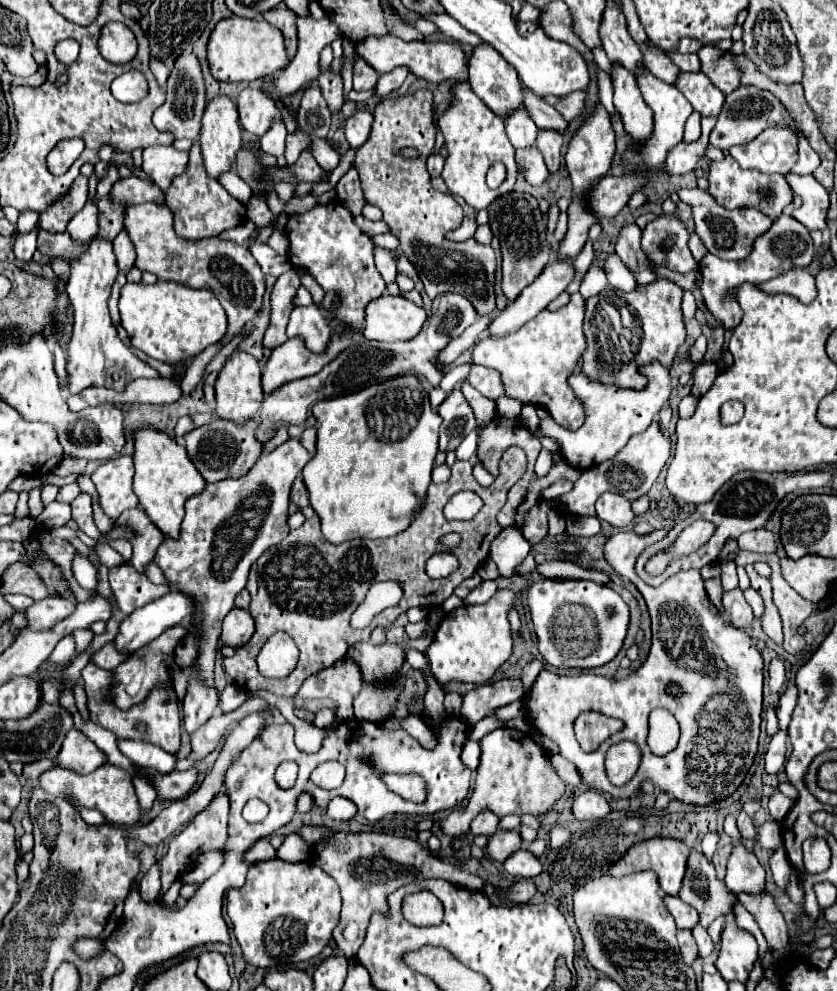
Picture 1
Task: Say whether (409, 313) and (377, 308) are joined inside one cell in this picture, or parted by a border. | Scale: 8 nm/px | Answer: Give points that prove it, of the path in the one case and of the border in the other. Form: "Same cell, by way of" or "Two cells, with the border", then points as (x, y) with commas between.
Same cell, by way of (393, 313)

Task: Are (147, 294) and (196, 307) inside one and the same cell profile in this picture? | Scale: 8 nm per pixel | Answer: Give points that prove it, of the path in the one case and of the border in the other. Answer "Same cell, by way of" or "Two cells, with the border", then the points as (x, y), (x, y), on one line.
Same cell, by way of (172, 305)

